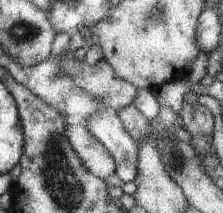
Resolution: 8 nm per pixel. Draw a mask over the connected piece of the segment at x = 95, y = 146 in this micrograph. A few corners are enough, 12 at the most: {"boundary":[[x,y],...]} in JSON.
{"boundary":[[86,126],[63,135],[93,175],[106,180],[115,160]]}

